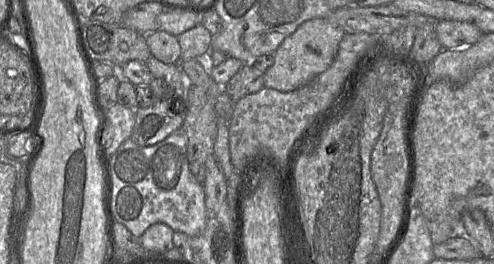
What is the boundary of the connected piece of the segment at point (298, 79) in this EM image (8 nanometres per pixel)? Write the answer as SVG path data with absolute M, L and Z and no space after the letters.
M323 18L305 21L274 52L274 63L263 74L264 87L281 92L293 91L326 71L332 64L345 34L341 27Z

